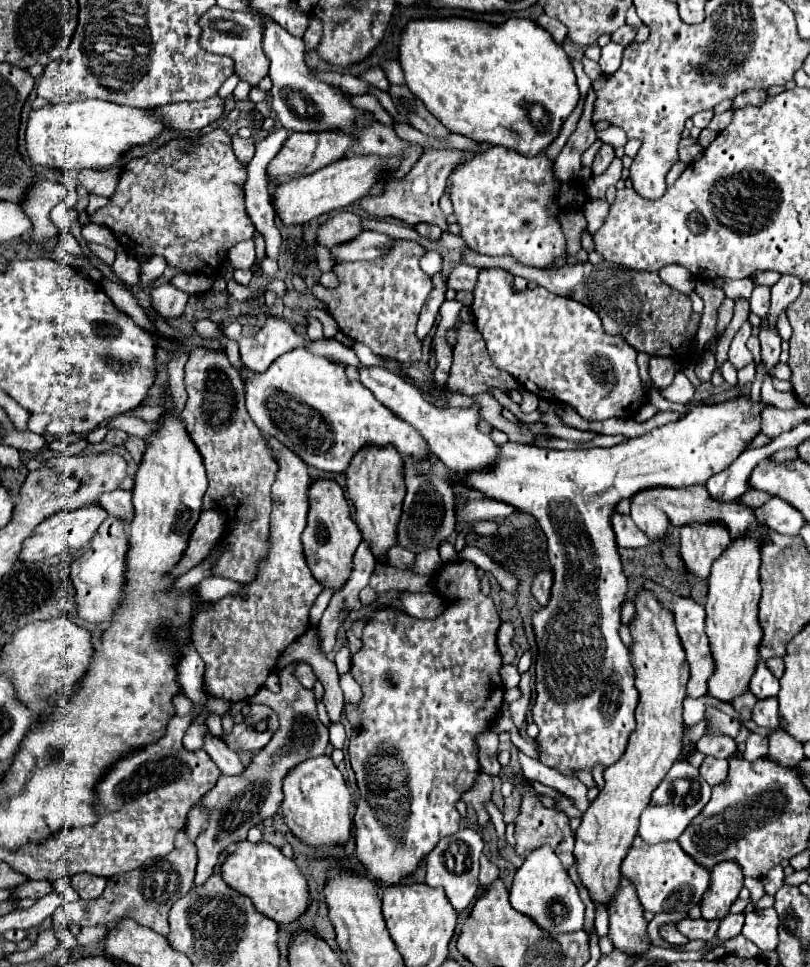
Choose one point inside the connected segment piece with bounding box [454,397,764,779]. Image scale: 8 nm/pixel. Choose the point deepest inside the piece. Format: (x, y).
(586, 698)

